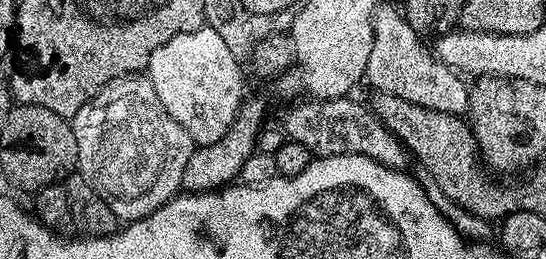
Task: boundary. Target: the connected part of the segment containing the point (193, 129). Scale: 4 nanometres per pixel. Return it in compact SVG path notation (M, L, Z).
M201 28L174 36L174 40L166 40L166 44L162 44L162 48L158 48L150 56L146 73L166 112L170 112L170 116L174 116L174 120L178 120L178 124L188 130L188 135L197 147L202 147L222 140L222 136L226 136L226 132L240 114L240 108L246 101L244 74L240 71L240 66L241 59L236 58L230 48L226 48L226 40L222 40L218 32Z

